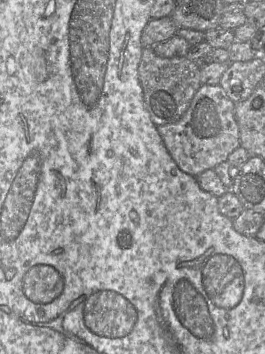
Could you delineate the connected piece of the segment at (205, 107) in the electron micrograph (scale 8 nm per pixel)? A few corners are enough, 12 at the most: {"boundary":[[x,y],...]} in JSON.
{"boundary":[[201,84],[179,120],[157,126],[197,177],[240,146],[235,104]]}

